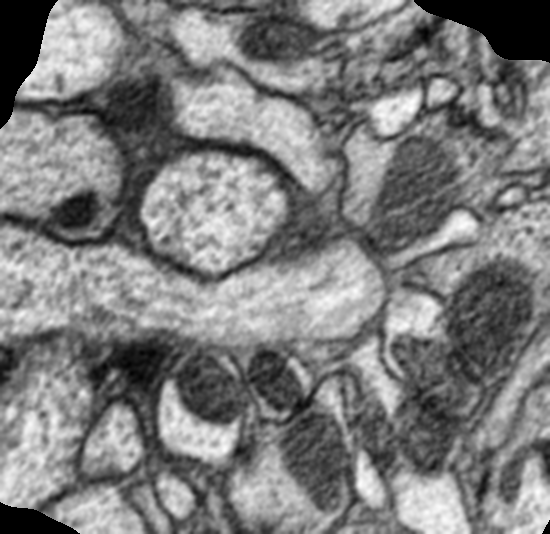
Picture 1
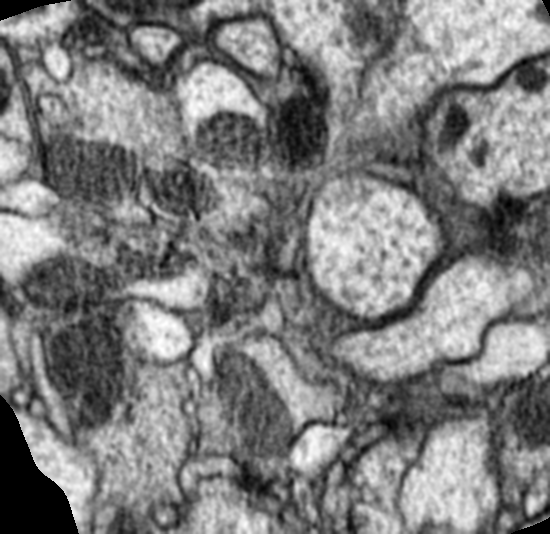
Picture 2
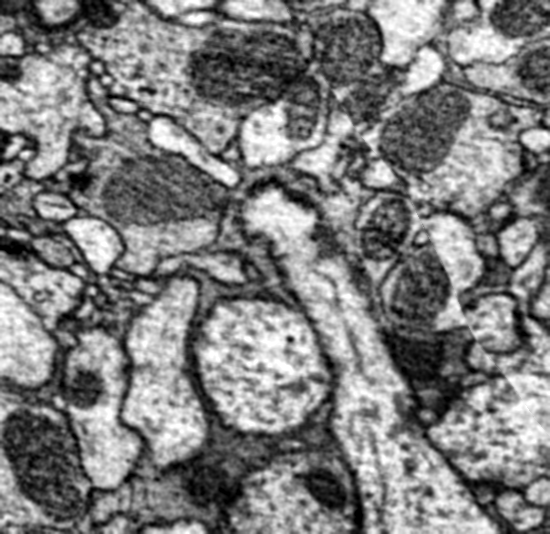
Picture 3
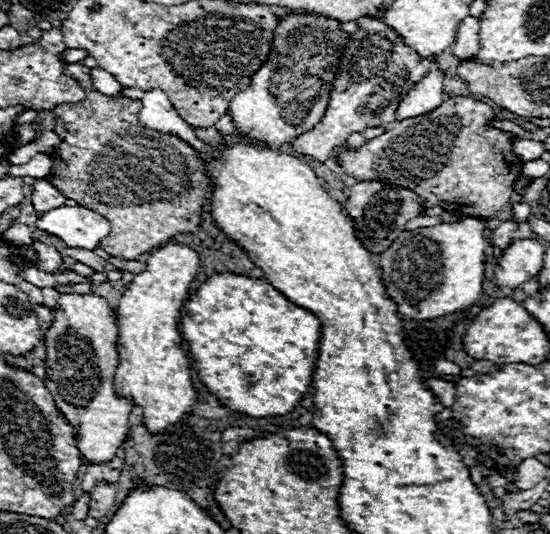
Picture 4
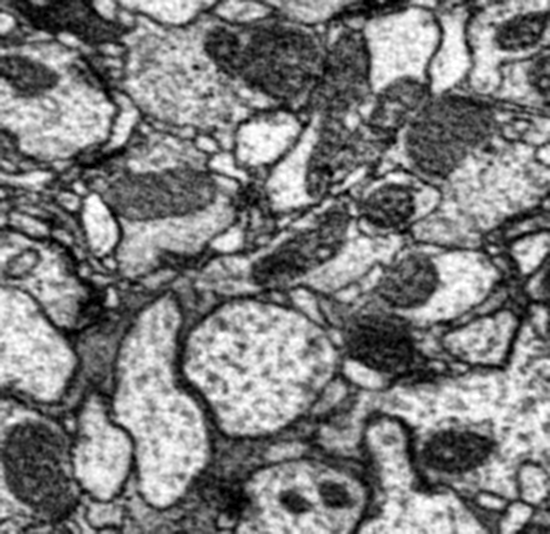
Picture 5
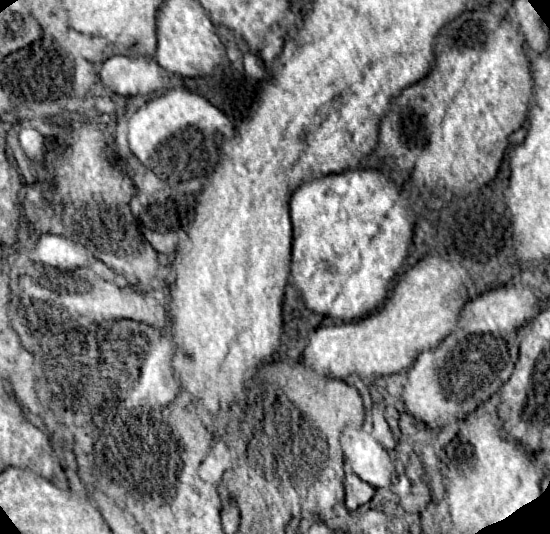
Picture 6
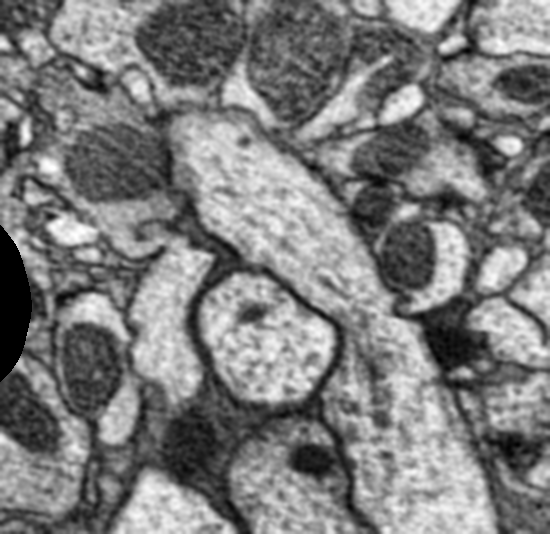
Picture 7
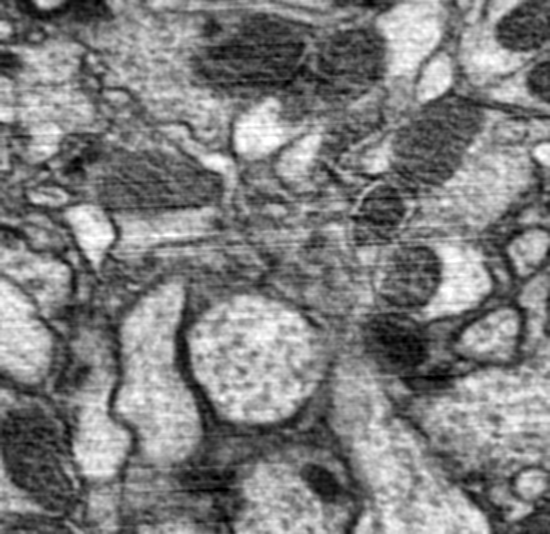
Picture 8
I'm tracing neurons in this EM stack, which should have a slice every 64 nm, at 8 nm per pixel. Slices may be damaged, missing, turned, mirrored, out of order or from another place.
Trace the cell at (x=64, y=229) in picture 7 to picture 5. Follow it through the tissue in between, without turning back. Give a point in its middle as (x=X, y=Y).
(x=102, y=232)

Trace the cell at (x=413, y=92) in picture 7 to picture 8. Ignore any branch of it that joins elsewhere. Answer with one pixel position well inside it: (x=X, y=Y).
(x=438, y=78)

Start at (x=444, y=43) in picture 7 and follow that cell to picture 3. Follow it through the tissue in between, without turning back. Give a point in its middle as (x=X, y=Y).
(x=465, y=12)

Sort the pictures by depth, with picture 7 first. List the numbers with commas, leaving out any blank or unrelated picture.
7, 6, 4, 1, 3, 8, 2, 5

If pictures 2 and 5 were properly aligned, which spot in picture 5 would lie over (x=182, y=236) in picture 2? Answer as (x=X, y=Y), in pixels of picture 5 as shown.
(x=342, y=195)

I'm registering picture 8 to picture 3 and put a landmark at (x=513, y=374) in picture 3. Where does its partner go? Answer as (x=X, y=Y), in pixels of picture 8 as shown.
(x=522, y=386)

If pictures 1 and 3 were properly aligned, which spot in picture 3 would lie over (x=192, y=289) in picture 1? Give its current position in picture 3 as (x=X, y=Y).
(x=340, y=344)

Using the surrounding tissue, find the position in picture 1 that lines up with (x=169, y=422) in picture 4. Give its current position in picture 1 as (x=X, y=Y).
(x=182, y=104)

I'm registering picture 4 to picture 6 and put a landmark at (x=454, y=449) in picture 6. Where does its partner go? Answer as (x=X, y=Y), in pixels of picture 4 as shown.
(x=22, y=300)

